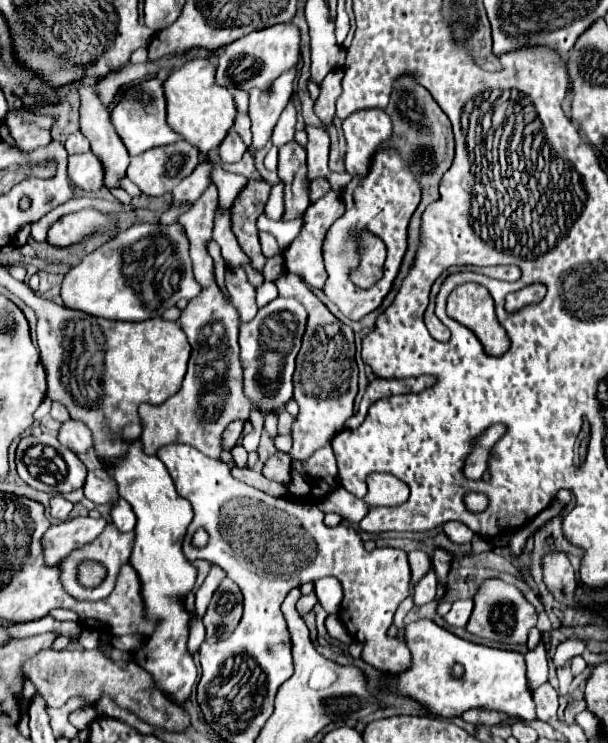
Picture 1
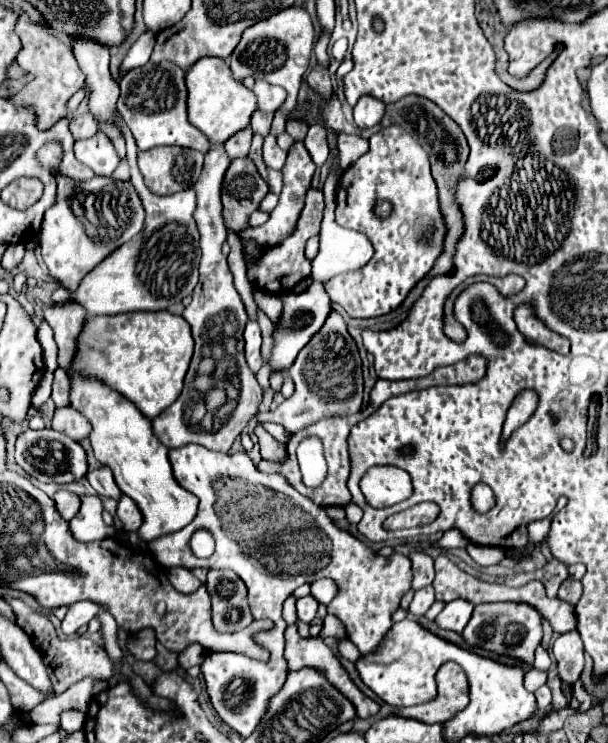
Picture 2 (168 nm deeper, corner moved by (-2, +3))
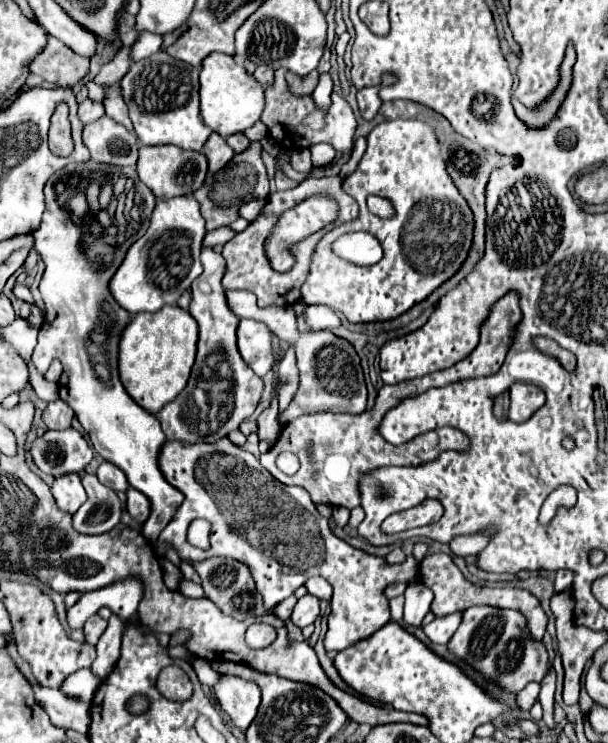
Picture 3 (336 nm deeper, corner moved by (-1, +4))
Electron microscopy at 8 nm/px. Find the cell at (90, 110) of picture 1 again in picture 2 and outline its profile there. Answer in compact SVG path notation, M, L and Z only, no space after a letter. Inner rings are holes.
M70 38L74 56L80 64L80 68L84 70L84 74L88 74L88 82L86 88L90 90L90 112L92 116L102 122L114 122L112 114L116 110L116 100L118 100L118 84L112 80L110 72L108 72L108 62L110 62L110 54L108 54L108 46L90 40L90 38Z

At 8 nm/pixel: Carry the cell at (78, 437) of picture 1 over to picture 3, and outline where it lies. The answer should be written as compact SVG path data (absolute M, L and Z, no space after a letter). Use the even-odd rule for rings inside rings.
M61 399L49 403L47 409L43 411L43 423L47 425L47 429L69 429L73 417L75 417L73 409Z

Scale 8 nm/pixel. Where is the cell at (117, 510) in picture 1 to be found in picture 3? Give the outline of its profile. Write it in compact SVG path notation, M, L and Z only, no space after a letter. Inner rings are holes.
M131 487L125 493L127 493L127 511L129 511L129 515L135 521L145 523L147 517L149 517L149 511L151 511L147 497L143 497L143 493L139 493L139 491L131 489Z

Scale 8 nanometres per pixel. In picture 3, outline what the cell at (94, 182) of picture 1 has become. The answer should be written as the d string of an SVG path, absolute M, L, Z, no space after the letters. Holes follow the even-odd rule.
M107 115L85 125L83 143L87 145L93 161L119 167L137 163L137 139L123 125L115 123Z

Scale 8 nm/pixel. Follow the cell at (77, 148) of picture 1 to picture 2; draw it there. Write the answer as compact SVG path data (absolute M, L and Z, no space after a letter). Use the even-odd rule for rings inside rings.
M84 114L70 122L70 130L72 130L74 140L80 140L80 138L88 138L88 136L96 134L98 126L96 126L96 120L92 114Z

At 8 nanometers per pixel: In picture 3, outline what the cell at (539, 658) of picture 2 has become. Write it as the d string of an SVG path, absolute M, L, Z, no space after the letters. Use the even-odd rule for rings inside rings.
M549 669L547 671L547 677L543 677L541 681L541 693L539 693L539 701L543 705L543 721L553 727L555 721L553 721L553 699L555 695L555 669Z

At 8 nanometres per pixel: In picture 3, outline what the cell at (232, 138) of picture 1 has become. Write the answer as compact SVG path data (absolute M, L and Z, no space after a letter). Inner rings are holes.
M235 133L235 135L227 137L227 143L229 143L229 147L231 147L235 153L245 151L245 149L251 145L251 141L249 141L249 139L247 139L243 133Z

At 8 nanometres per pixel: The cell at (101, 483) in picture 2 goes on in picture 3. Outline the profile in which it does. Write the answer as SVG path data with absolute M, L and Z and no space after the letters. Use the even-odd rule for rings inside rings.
M101 463L99 469L97 469L97 477L103 485L109 485L109 489L115 489L117 493L119 491L127 491L129 485L127 485L127 479L123 475L123 471L119 467L115 467L113 463Z

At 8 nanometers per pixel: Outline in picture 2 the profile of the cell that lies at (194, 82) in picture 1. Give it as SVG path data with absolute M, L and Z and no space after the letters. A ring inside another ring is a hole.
M202 58L186 72L188 82L188 118L202 130L212 144L224 144L232 134L250 124L252 112L256 110L256 94L242 82L232 78L230 66L220 58Z

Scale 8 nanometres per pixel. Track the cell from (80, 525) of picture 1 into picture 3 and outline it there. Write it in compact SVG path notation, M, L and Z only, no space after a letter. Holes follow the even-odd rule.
M83 475L87 501L73 515L73 527L85 535L101 535L111 531L121 517L121 503L109 487L101 485L95 475Z

